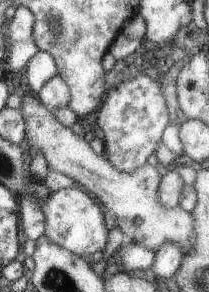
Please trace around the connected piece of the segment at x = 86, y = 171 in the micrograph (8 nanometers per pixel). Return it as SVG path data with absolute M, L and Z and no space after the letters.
M28 89L21 96L17 109L24 121L30 156L42 153L48 169L78 182L80 188L102 206L103 212L108 208L116 219L114 227L118 226L123 233L124 244L134 242L156 251L161 244L178 243L183 254L190 250L193 243L192 215L178 205L168 208L159 203L156 196L156 184L162 172L159 167L144 163L131 173L117 171L108 159L96 155L86 140L56 121L37 95Z

